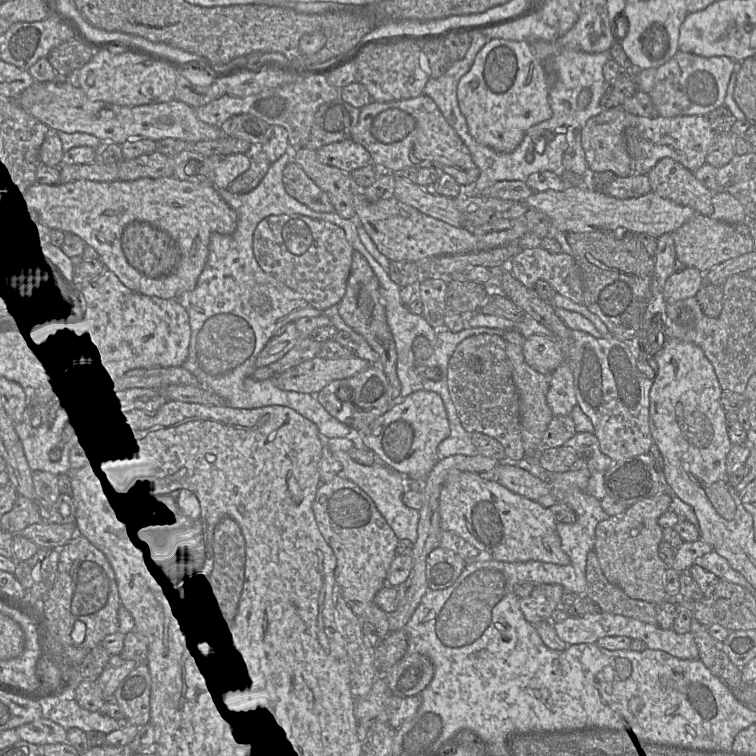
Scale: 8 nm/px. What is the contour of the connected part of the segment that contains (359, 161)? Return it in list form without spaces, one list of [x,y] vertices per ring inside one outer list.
[[[351,139],[325,145],[316,155],[319,162],[349,173],[372,163],[369,152]]]

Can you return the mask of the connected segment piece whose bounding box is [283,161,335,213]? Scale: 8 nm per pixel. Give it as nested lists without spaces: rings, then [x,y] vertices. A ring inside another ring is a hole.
[[[294,161],[287,164],[283,170],[283,184],[291,197],[308,208],[317,212],[335,212],[328,195]]]

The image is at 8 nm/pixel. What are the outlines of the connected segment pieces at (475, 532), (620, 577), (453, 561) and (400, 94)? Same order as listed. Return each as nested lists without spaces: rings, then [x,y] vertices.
[[[451,469],[439,495],[441,529],[449,530],[476,547],[487,552],[491,559],[503,562],[542,561],[568,565],[570,557],[563,551],[557,532],[557,521],[552,511],[540,503],[514,493],[495,480],[488,480],[470,472]]]
[[[668,492],[643,499],[628,507],[623,514],[610,516],[596,527],[594,550],[605,578],[633,599],[649,603],[660,603],[668,600],[665,591],[665,571],[668,567],[660,559],[658,553],[659,544],[663,541],[663,528],[659,526],[658,519],[669,510],[671,500]]]
[[[438,546],[426,562],[426,578],[429,588],[442,590],[453,585],[464,570],[467,561],[454,551]]]
[[[373,41],[356,60],[357,82],[362,84],[376,102],[392,102],[416,98],[424,93],[430,78],[426,55],[417,43],[407,41]]]

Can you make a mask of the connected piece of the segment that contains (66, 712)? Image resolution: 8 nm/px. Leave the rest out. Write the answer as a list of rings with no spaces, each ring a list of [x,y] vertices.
[[[72,696],[55,700],[54,704],[46,709],[45,717],[66,731],[70,728],[79,728],[85,733],[99,731],[107,735],[120,728],[117,720],[101,711],[91,712],[82,708]]]

